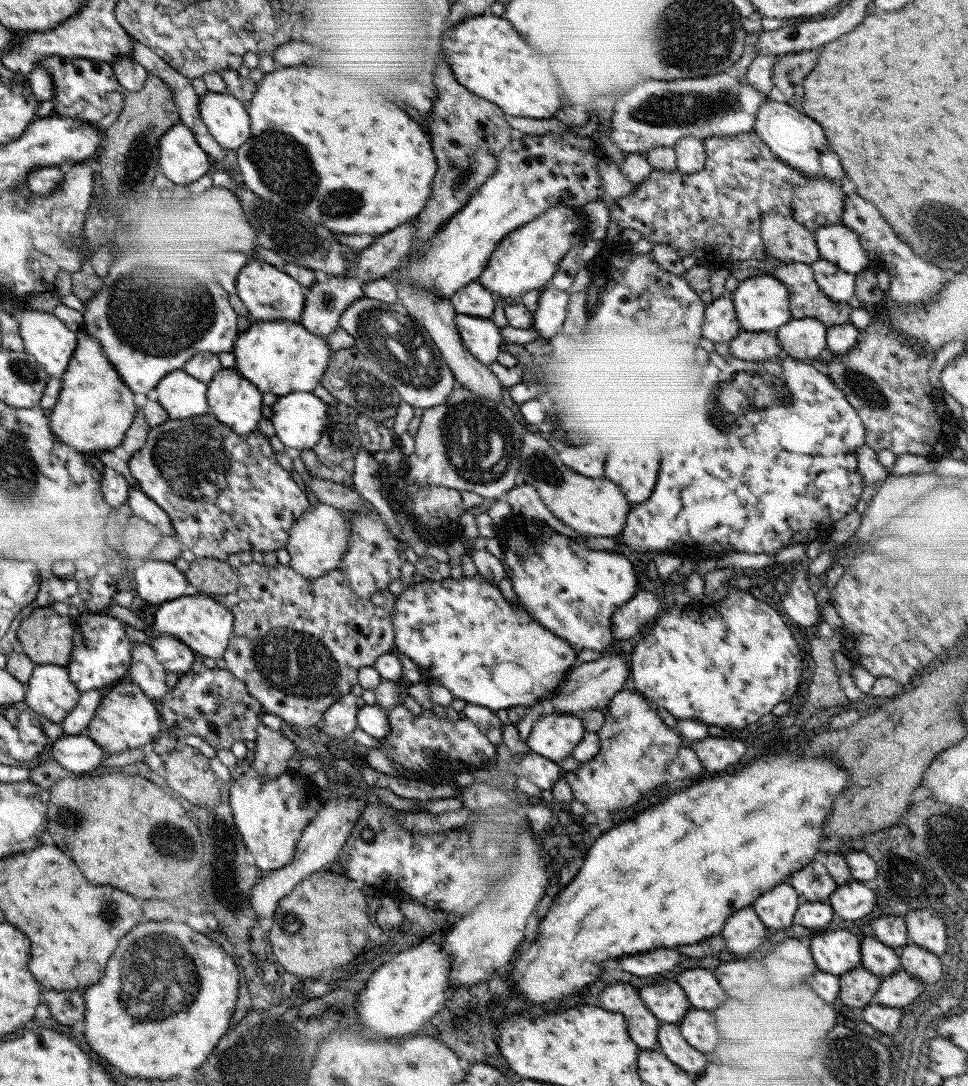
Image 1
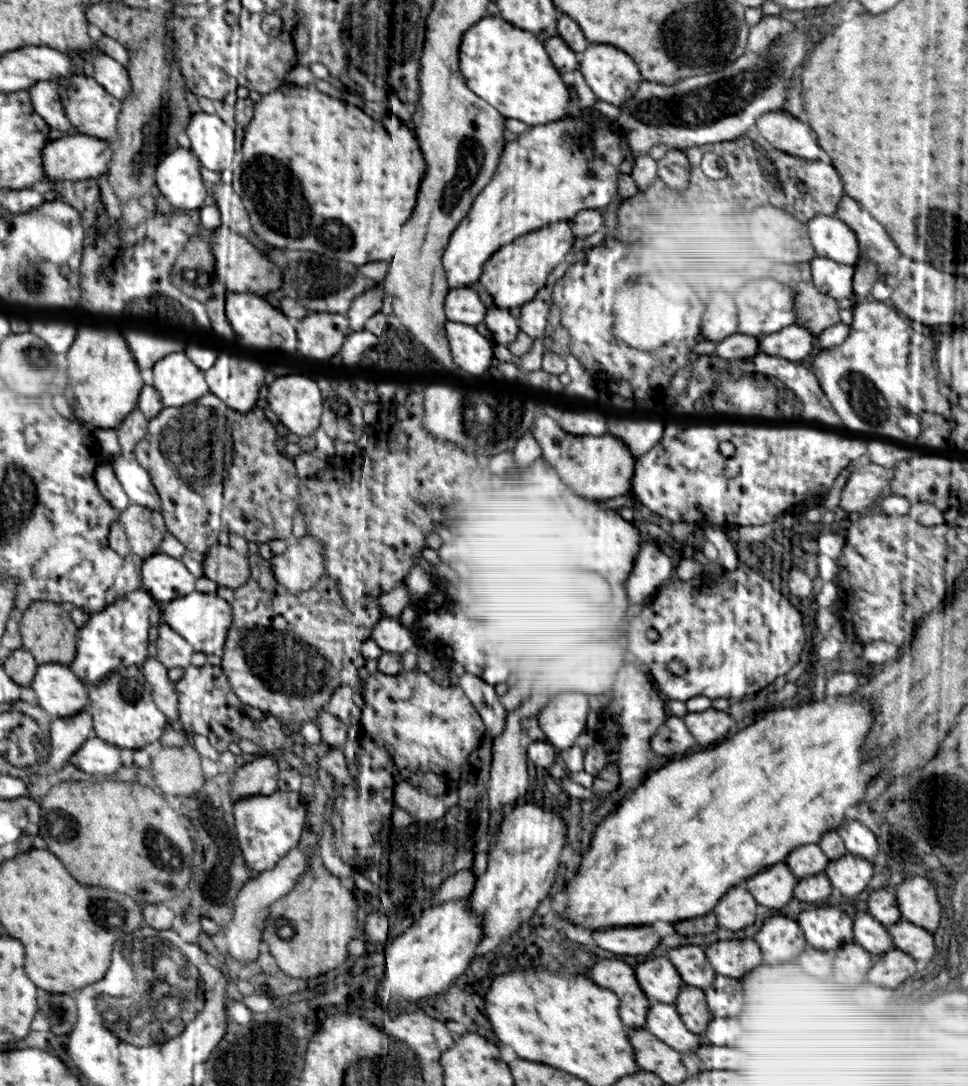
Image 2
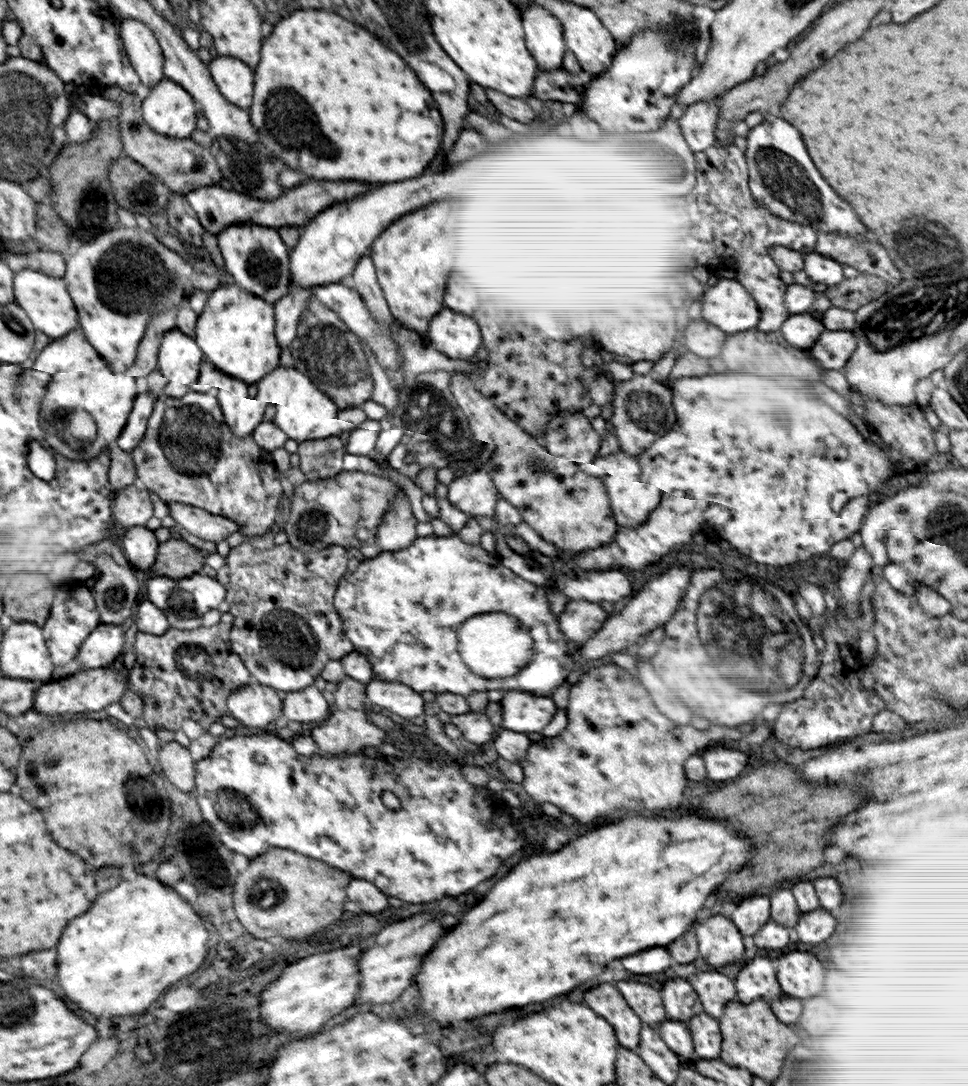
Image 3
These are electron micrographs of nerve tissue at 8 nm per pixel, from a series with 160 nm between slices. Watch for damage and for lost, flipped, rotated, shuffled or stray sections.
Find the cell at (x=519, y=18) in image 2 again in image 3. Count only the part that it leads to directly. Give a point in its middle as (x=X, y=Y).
(x=546, y=44)

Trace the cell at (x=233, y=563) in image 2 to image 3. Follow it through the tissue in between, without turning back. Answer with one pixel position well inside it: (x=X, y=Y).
(x=176, y=559)

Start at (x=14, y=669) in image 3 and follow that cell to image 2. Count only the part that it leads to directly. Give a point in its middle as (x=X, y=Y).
(x=60, y=692)

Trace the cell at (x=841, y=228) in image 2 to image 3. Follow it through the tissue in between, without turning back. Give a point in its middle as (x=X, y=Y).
(x=823, y=269)

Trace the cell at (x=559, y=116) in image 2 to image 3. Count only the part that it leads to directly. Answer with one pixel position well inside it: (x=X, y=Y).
(x=477, y=26)

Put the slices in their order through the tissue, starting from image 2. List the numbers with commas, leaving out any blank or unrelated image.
2, 1, 3

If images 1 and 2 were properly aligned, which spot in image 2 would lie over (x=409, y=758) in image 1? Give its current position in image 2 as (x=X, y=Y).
(x=410, y=739)

